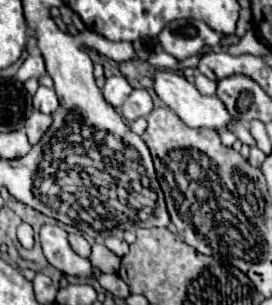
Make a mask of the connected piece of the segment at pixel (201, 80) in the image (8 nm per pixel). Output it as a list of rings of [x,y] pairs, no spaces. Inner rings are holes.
[[[196,71],[194,73],[194,85],[196,85],[196,89],[202,93],[202,95],[214,95],[216,93],[216,83],[212,81],[212,79],[206,79],[200,71]]]

